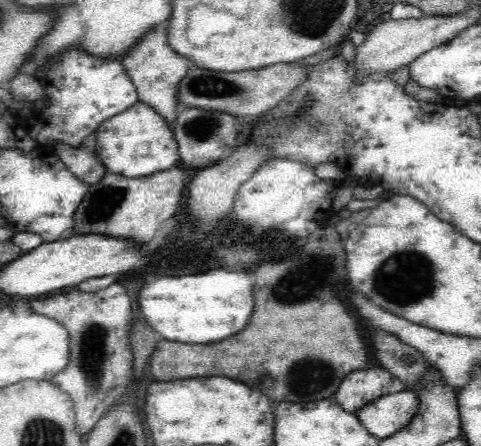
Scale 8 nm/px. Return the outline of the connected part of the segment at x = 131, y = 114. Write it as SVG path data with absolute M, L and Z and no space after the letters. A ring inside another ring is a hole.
M134 103L120 115L104 121L96 133L96 153L110 173L124 175L128 179L144 179L176 167L180 161L180 147L170 129L170 121L146 103Z

